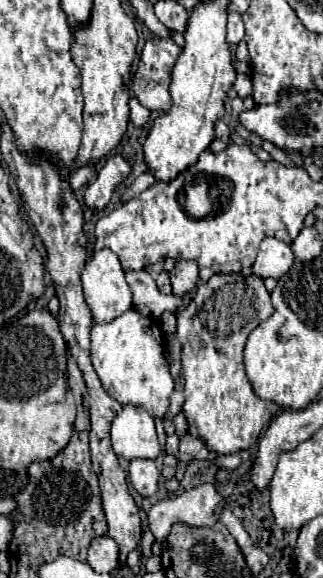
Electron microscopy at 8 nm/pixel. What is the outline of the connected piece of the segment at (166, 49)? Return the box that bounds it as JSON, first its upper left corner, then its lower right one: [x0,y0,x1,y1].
[132,36,182,112]

